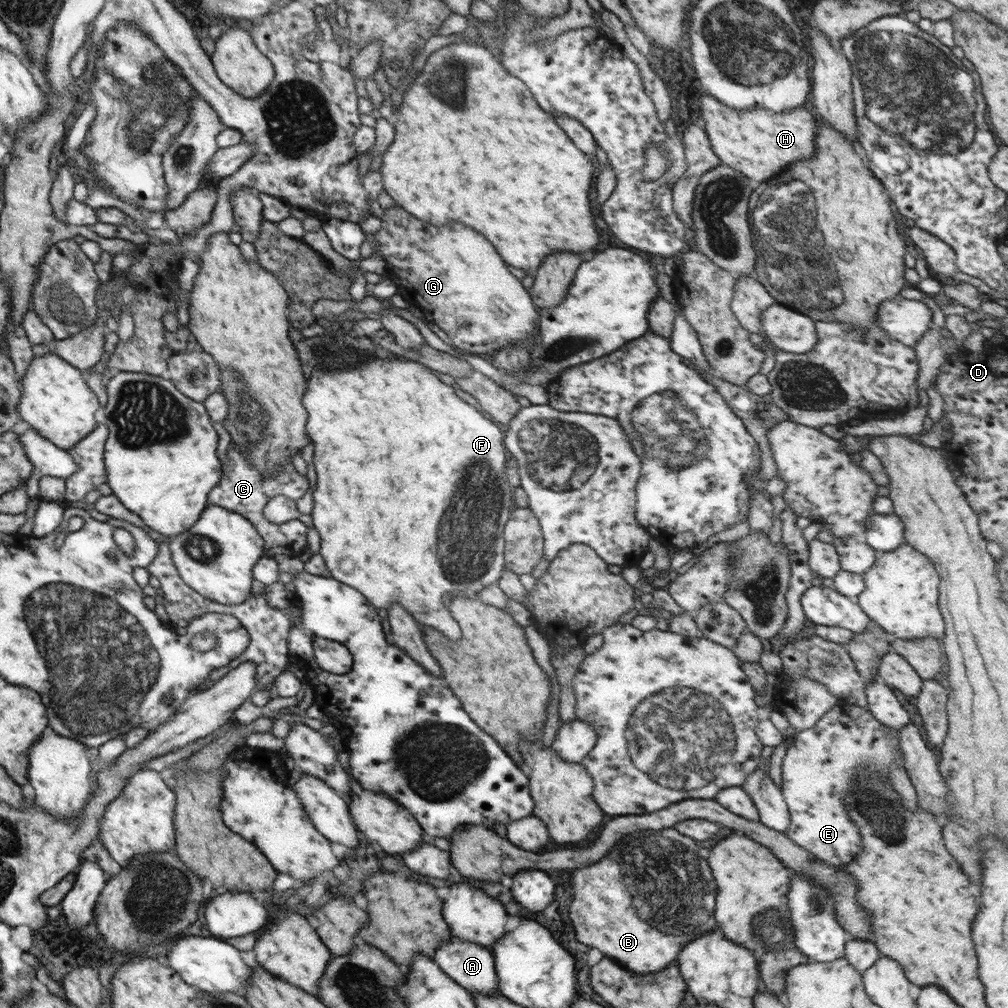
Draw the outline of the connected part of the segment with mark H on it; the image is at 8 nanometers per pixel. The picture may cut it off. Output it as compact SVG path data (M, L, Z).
M702 92L699 110L704 119L712 151L720 157L724 165L759 184L786 170L792 162L808 160L816 152L816 121L805 108L794 108L776 114L766 108L734 110L710 94Z

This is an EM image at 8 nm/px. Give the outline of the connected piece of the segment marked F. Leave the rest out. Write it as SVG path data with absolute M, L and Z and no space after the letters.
M402 357L386 358L370 360L366 364L360 364L360 368L346 372L316 370L314 374L307 380L302 404L308 414L306 433L314 440L314 466L318 472L318 488L313 494L314 507L308 517L321 538L318 554L325 561L332 578L360 591L376 608L388 610L392 604L400 604L420 626L426 624L442 632L448 640L458 642L462 629L450 614L449 607L444 604L444 596L450 592L476 595L482 588L496 584L500 580L500 574L506 569L503 530L515 507L515 488L507 482L505 476L506 462L510 456L503 444L504 431L496 426L492 418L485 418L479 408L458 397L454 387L442 382L436 371L420 362Z

